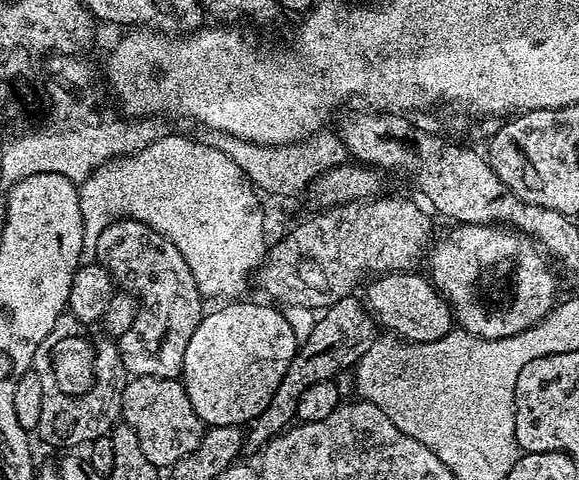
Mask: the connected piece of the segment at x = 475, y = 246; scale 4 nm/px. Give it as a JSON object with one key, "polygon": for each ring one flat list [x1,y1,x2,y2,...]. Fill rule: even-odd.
{"polygon":[[455,224,429,250,430,281,450,304,452,317,460,329,479,338,501,339,517,335,535,326,551,313,556,305,555,274,548,255,525,234,497,226,465,226]]}

